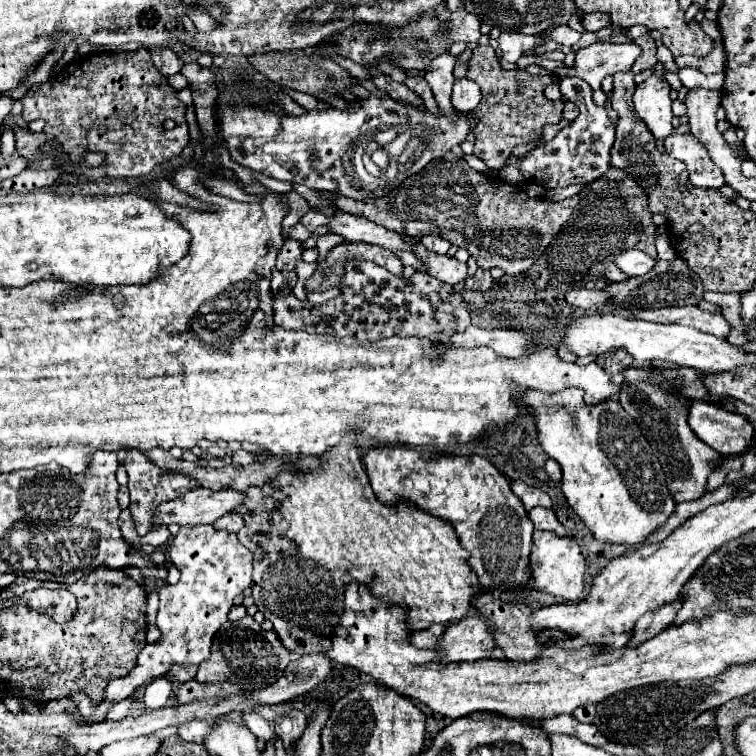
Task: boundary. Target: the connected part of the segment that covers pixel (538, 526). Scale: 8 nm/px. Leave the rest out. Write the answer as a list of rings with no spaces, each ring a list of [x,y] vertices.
[[[537,506],[537,508],[531,508],[527,514],[529,514],[529,520],[535,524],[535,530],[549,530],[549,532],[555,532],[557,536],[565,536],[565,528],[559,524],[553,510]]]

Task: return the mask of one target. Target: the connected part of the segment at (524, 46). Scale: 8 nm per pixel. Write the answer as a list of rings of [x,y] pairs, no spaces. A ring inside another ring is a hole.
[[[501,32],[499,36],[499,46],[507,62],[517,62],[523,54],[533,52],[533,48],[537,45],[535,36],[519,34],[519,32]]]

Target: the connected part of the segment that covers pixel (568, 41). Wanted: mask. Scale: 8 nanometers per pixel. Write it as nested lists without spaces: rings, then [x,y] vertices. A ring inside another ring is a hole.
[[[563,26],[563,28],[555,28],[553,32],[548,32],[546,37],[543,39],[546,40],[555,40],[557,44],[561,44],[561,46],[573,46],[573,44],[577,44],[577,40],[581,38],[581,32],[577,32],[577,30],[573,30],[573,28],[567,28],[567,26]]]

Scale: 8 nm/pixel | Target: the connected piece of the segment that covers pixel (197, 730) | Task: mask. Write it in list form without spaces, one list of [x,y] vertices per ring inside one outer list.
[[[187,720],[185,724],[179,724],[177,726],[177,734],[187,740],[187,742],[195,742],[195,744],[201,744],[201,740],[205,738],[205,732],[209,732],[209,724],[211,722],[205,722],[205,720]]]

